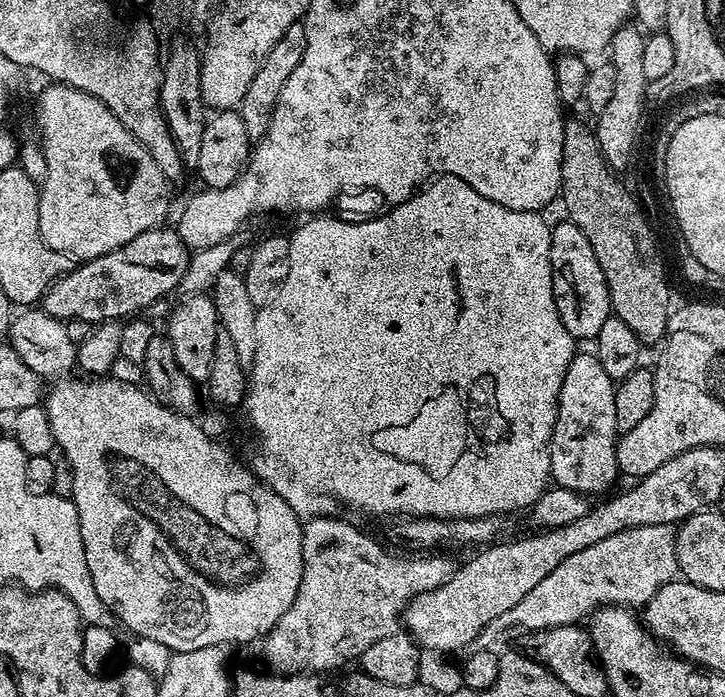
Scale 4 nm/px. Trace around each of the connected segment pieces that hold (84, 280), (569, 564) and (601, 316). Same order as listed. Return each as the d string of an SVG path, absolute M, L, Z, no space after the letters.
M168 227L151 228L126 242L126 246L110 250L110 254L77 263L44 293L43 312L56 320L81 320L95 326L107 320L135 317L143 313L140 312L143 308L151 309L153 304L165 299L163 296L175 293L186 274L190 250L182 242L179 231Z
M670 524L638 526L610 534L578 554L570 554L518 606L500 616L499 627L520 626L525 631L553 628L579 623L583 618L605 606L643 606L662 586L677 579L680 571L676 557L677 529Z
M564 218L561 224L553 223L550 234L550 270L552 271L552 289L554 290L554 306L558 310L558 318L562 318L562 326L577 342L595 341L598 330L613 315L610 302L610 290L606 286L606 274L602 274L602 266L598 266L598 258L590 241L578 226Z

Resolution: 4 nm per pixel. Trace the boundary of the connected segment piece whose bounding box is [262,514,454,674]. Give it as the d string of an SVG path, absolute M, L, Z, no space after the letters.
M325 514L322 516L313 516L303 521L302 554L304 555L304 569L302 570L302 582L298 586L298 594L294 598L290 610L286 610L286 614L282 614L282 618L278 618L278 622L262 640L262 645L264 644L264 660L269 664L265 665L267 665L273 673L325 674L324 672L332 672L335 668L340 668L339 670L347 669L349 665L351 665L348 663L350 663L351 660L352 663L359 661L361 654L366 650L370 650L370 646L374 646L374 642L378 642L381 638L386 638L390 634L401 631L402 617L408 603L418 594L442 586L442 582L446 582L454 571L454 564L451 564L444 556L428 556L424 554L404 554L408 556L395 556L394 553L387 552L374 537L367 536L362 529L355 528L354 525L347 524L344 520L335 520L334 517L335 515Z

